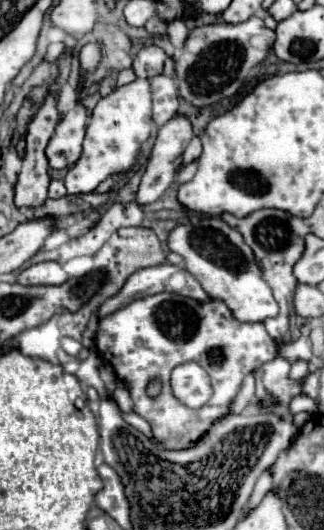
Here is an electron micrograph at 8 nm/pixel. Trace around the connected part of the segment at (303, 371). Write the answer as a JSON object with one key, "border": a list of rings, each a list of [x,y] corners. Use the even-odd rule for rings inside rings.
{"border":[[[294,361],[290,369],[290,379],[292,381],[302,381],[308,375],[308,363],[306,361]]]}

